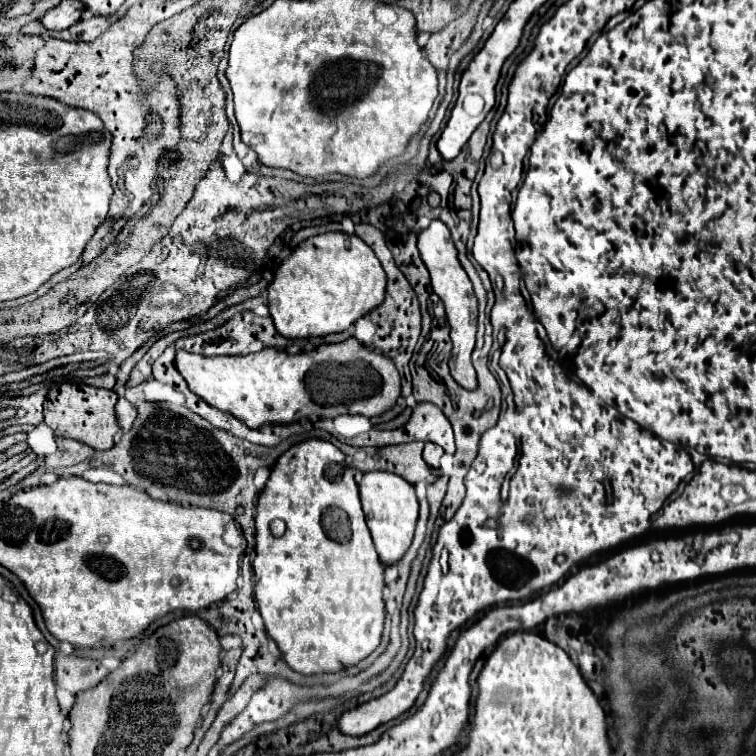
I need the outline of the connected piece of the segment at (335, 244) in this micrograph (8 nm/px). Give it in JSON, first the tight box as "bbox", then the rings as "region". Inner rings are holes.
{"bbox":[269,232,385,338],"region":[[[327,232],[303,240],[291,256],[287,256],[273,272],[273,282],[269,284],[269,312],[275,328],[287,338],[311,338],[325,336],[331,332],[347,330],[357,318],[365,316],[377,308],[385,298],[385,272],[375,252],[355,234]]]}

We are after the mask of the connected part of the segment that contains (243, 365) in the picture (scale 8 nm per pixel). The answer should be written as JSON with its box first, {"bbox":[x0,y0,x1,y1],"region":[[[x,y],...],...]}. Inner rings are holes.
{"bbox":[177,338,401,428],"region":[[[347,338],[339,344],[321,344],[313,352],[301,354],[287,354],[279,348],[263,348],[261,352],[247,356],[203,356],[179,350],[177,370],[185,378],[193,394],[197,394],[201,400],[215,406],[217,410],[233,414],[249,428],[259,428],[267,422],[289,424],[299,418],[309,418],[309,412],[311,416],[325,418],[335,418],[339,414],[363,414],[371,418],[391,408],[391,404],[395,404],[401,394],[401,376],[395,368],[395,362],[389,356],[367,348],[357,338]]]}

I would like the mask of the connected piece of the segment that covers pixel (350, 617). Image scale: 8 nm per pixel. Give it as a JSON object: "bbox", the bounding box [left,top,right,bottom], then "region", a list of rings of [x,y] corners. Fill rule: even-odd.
{"bbox":[253,438,385,674],"region":[[[309,438],[305,442],[299,442],[295,446],[291,446],[285,454],[279,456],[279,460],[275,462],[275,466],[271,468],[271,476],[265,484],[265,488],[259,494],[257,500],[257,516],[255,516],[255,562],[253,562],[253,570],[255,570],[255,578],[257,578],[257,586],[255,586],[255,600],[257,600],[257,608],[265,620],[265,630],[267,634],[277,642],[279,650],[283,652],[283,658],[287,660],[287,664],[301,672],[301,674],[317,674],[317,672],[337,672],[345,666],[357,664],[359,660],[363,660],[365,656],[369,656],[381,642],[381,632],[383,632],[383,620],[385,620],[385,602],[383,602],[383,568],[381,562],[377,560],[377,552],[373,546],[373,540],[369,536],[367,524],[365,524],[365,514],[361,510],[361,500],[359,500],[359,492],[357,492],[357,484],[353,480],[353,470],[345,464],[345,454],[333,446],[327,440],[321,438]],[[275,518],[285,520],[287,530],[283,536],[275,538],[269,530],[271,522]]]}

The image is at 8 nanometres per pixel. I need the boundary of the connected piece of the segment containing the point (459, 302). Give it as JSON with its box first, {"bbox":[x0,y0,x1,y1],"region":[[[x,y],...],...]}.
{"bbox":[417,220,477,390],"region":[[[433,220],[429,224],[429,228],[419,232],[417,238],[417,248],[421,252],[421,258],[431,274],[431,286],[435,290],[435,294],[441,298],[445,312],[447,312],[447,322],[451,326],[451,340],[453,340],[453,352],[451,352],[451,360],[449,360],[449,368],[451,368],[451,376],[467,390],[475,390],[477,388],[477,378],[475,378],[475,368],[471,362],[471,354],[475,348],[475,332],[477,332],[477,298],[473,294],[473,286],[471,280],[467,276],[467,272],[463,270],[463,266],[457,260],[457,248],[451,240],[449,228],[439,222]]]}

